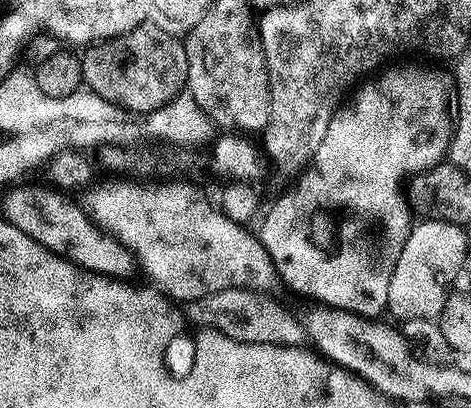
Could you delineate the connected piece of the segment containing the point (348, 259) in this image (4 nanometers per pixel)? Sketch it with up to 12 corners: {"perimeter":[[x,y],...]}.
{"perimeter":[[391,65],[257,231],[283,287],[377,319],[451,75]]}

